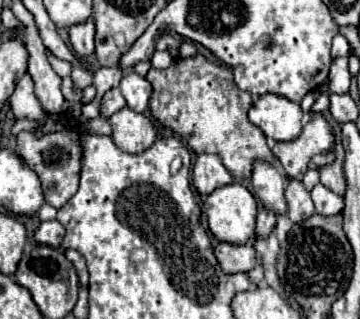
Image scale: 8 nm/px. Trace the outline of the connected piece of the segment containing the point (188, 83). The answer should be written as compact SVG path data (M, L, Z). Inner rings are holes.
M196 54L190 58L176 58L166 70L150 68L146 80L154 90L150 96L154 118L180 134L196 154L218 154L234 178L250 176L256 158L274 160L274 154L266 146L266 136L248 120L252 96L234 84L228 66L218 66L206 56Z

